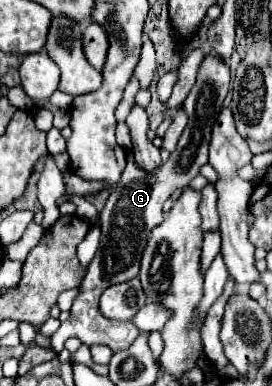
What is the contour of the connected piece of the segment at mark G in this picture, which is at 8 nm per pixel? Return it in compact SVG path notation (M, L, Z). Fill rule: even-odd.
M207 54L205 60L201 62L197 82L191 88L189 96L185 98L185 112L189 116L189 124L185 126L185 132L181 134L181 140L177 144L177 150L161 164L161 168L149 176L143 172L133 158L127 160L127 166L123 170L121 180L115 184L111 196L107 198L105 208L99 214L101 220L101 244L91 260L81 292L75 298L71 306L71 318L59 326L59 330L51 338L51 348L59 354L63 350L63 344L67 338L79 338L83 344L93 346L93 344L105 344L113 352L119 352L121 348L129 348L133 340L141 334L133 322L115 322L107 320L99 312L99 296L103 294L105 288L131 280L139 274L139 262L141 254L145 250L145 244L149 240L149 232L163 220L163 202L177 190L177 188L187 188L189 182L199 174L201 166L207 164L207 150L209 150L209 140L211 140L211 128L223 108L223 100L229 92L229 66L221 62L219 58Z

